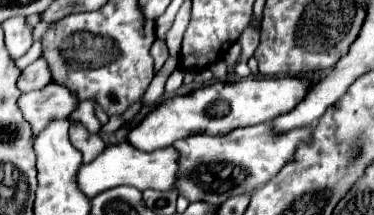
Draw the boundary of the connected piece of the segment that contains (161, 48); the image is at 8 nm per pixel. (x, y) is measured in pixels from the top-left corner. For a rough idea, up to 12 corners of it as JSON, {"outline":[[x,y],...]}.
{"outline":[[156,39],[150,54],[157,74],[169,56],[166,42]]}

